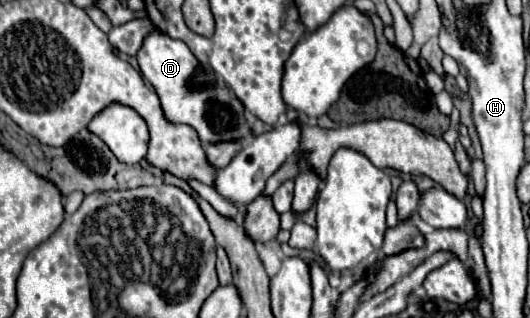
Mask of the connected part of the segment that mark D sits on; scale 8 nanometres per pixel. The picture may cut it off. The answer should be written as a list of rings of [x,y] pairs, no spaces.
[[[153,31],[151,35],[147,35],[143,47],[139,49],[137,61],[141,67],[141,75],[153,85],[155,93],[161,99],[163,117],[169,123],[183,123],[193,127],[203,145],[221,141],[241,141],[253,135],[243,103],[227,85],[193,85],[193,77],[197,73],[197,67],[201,67],[201,61],[183,41],[171,39],[161,31]]]

